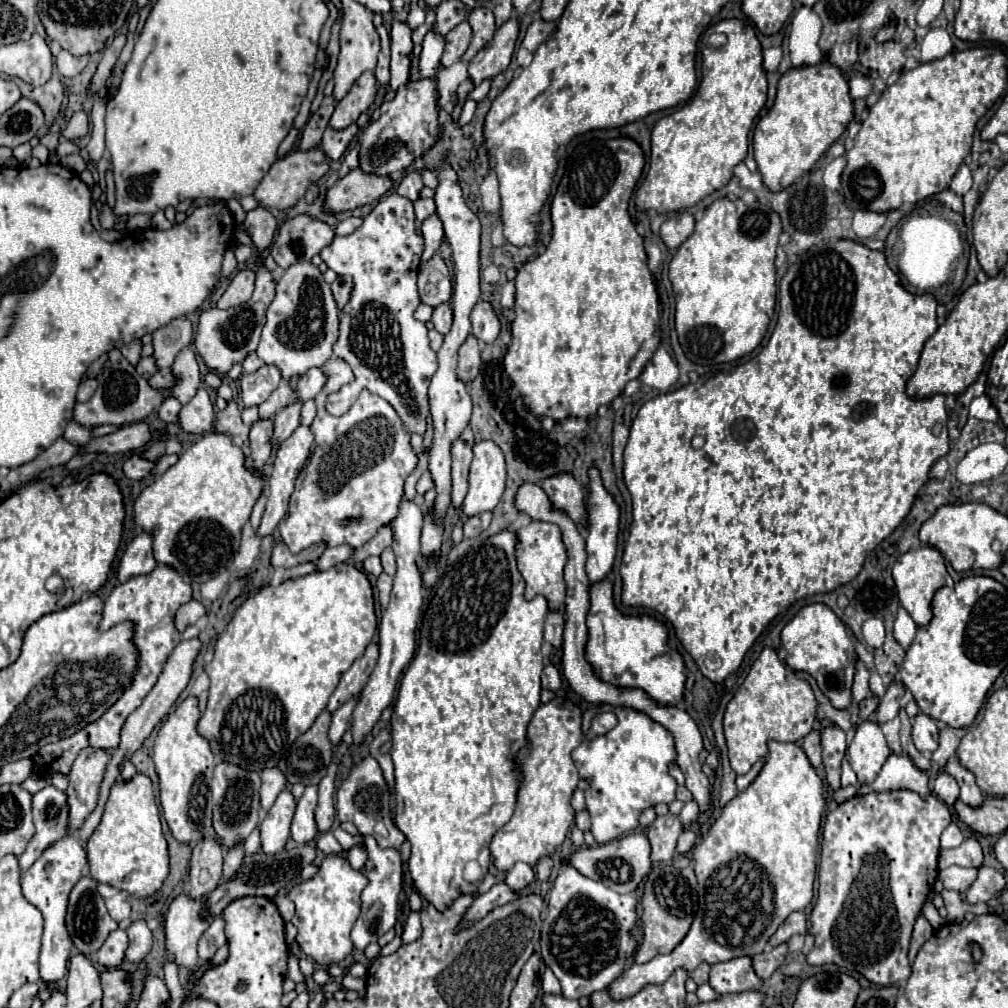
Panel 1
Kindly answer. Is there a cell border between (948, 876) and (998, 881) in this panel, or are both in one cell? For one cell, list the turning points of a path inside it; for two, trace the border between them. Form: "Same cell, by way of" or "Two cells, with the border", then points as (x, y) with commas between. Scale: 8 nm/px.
Two cells, with the border (963, 895), (968, 891), (968, 888), (976, 881), (976, 878), (978, 877), (978, 869)

